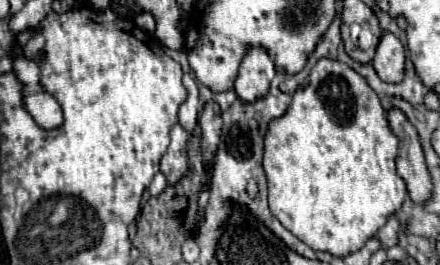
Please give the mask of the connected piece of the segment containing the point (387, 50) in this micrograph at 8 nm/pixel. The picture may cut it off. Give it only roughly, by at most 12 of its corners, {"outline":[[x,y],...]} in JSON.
{"outline":[[386,32],[372,60],[384,82],[404,78],[402,42]]}

